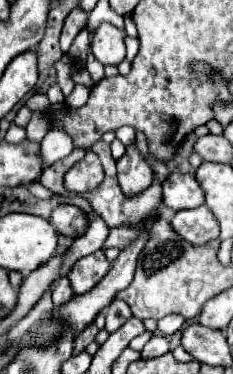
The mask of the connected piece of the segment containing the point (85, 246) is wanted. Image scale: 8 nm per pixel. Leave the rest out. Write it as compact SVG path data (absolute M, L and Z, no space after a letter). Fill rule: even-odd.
M92 217L90 221L90 227L88 231L80 237L80 239L74 239L72 247L68 249L66 253L66 259L64 259L64 265L62 265L62 275L66 275L70 271L70 267L82 257L82 255L88 255L90 251L98 251L102 249L106 237L108 237L108 225L100 219L100 217Z

